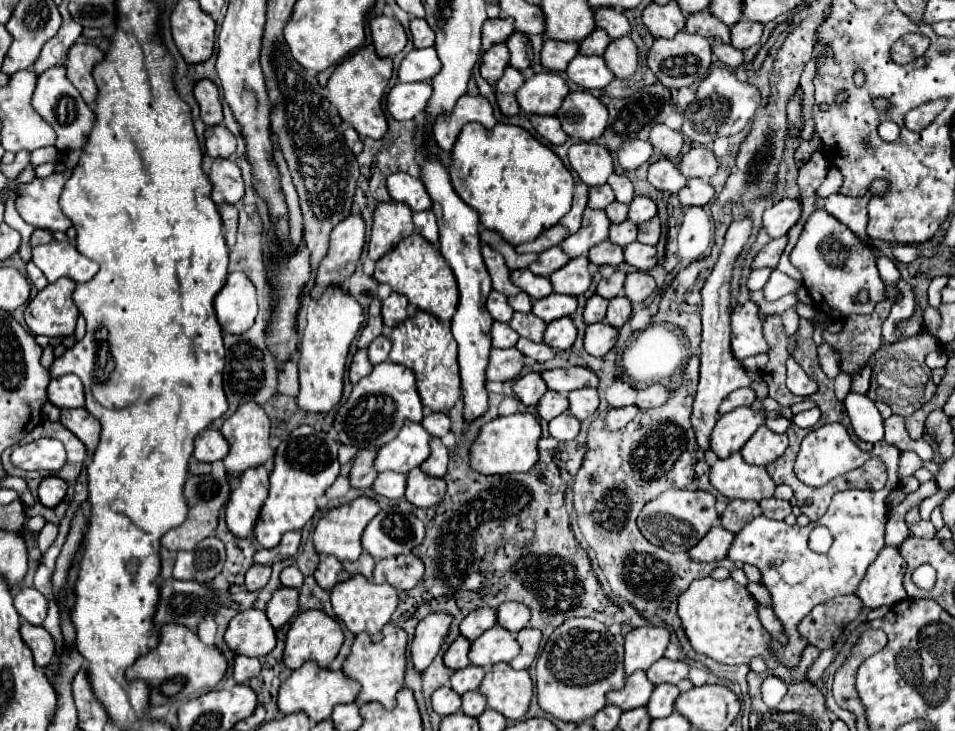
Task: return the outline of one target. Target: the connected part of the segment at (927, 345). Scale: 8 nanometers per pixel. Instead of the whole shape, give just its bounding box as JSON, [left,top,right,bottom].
[869,330,937,418]

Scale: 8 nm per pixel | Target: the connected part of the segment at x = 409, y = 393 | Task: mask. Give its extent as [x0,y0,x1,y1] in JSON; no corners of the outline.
[333,360,423,450]

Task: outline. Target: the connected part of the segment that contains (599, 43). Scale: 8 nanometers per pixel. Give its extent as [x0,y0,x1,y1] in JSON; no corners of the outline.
[579,30,609,56]

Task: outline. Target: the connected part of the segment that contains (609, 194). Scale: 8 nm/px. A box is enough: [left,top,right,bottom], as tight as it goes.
[589,184,615,210]

